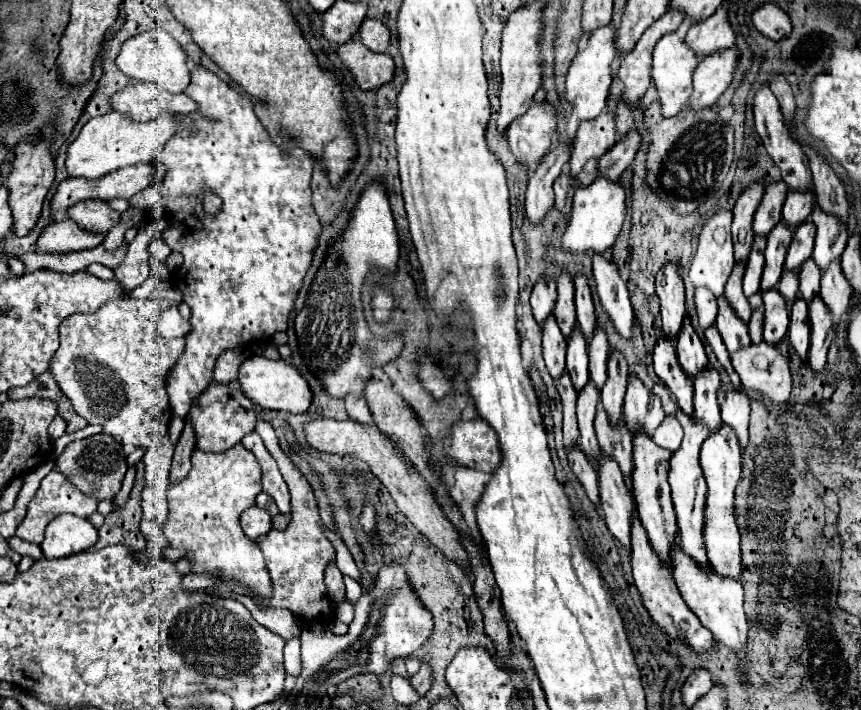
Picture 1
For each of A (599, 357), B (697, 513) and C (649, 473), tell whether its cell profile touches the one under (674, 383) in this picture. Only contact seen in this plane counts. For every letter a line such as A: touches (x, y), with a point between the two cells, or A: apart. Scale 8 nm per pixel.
A: apart
B: touches (684, 411)
C: apart

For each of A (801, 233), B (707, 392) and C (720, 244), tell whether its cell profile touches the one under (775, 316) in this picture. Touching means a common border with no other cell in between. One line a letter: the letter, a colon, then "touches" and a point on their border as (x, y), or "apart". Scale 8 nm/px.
A: apart
B: apart
C: apart

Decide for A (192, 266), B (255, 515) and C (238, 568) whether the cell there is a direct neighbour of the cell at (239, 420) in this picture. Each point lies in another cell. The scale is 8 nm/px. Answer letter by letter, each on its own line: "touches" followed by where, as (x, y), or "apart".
A: touches (196, 397)
B: apart
C: touches (217, 452)

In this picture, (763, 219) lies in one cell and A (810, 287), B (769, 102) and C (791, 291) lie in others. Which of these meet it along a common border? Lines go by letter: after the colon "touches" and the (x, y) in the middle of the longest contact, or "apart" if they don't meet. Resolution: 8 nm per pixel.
A: apart
B: touches (785, 183)
C: apart

